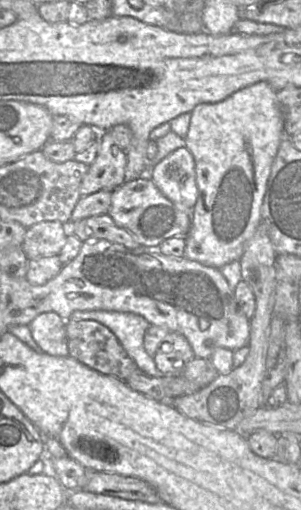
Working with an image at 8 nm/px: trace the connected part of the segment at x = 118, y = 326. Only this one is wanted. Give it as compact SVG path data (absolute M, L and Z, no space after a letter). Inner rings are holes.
M105 310L75 311L69 320L94 320L103 324L113 332L139 370L151 377L163 375L157 369L153 356L145 351L144 334L150 323L141 315Z

